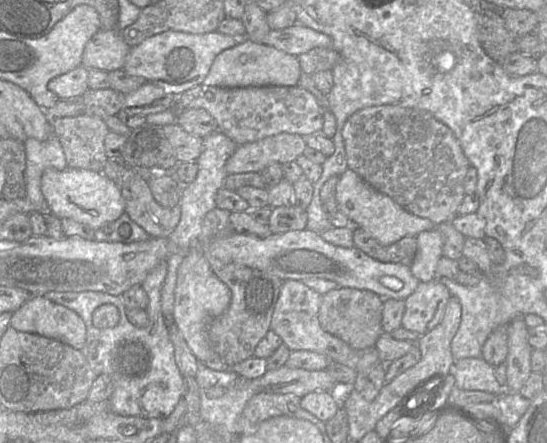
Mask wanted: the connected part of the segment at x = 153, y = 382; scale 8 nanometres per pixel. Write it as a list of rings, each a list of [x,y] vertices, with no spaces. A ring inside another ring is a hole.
[[[162,261],[141,284],[149,298],[145,309],[149,318],[146,327],[137,327],[129,321],[127,308],[120,296],[99,291],[52,291],[43,295],[48,300],[73,310],[82,318],[86,326],[86,341],[80,351],[98,376],[107,374],[113,379],[114,391],[108,401],[110,411],[115,414],[164,420],[184,399],[184,377],[175,362],[174,346],[161,309],[161,289],[166,275],[167,262]],[[104,304],[112,304],[119,310],[120,320],[115,327],[99,329],[93,324],[94,311]],[[93,341],[97,341],[96,348],[92,348]]]

